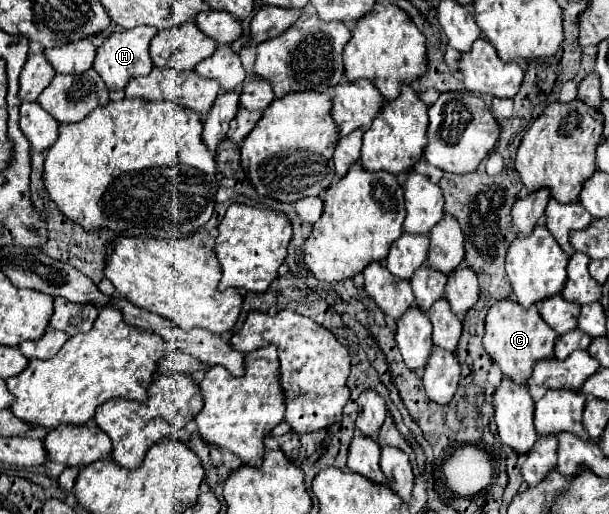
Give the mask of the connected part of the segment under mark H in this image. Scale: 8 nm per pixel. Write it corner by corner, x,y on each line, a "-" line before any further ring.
141,25
129,31
121,31
121,33
113,33
109,39
105,39
105,43
97,49
95,55
95,63
93,69
101,75
101,79
105,81
105,85
109,87
109,91
121,91
127,87
129,79
133,77
141,77
141,75
149,75
149,71
153,69
153,61
149,55
149,43
155,37
157,29
149,27
149,25

